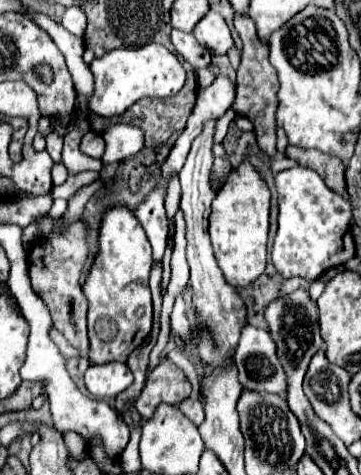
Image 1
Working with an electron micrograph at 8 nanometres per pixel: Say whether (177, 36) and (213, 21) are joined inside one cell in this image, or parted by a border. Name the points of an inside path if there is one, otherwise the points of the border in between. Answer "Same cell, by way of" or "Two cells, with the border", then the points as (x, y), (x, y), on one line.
Two cells, with the border (192, 32), (194, 34), (194, 37), (198, 40), (198, 43), (206, 47), (206, 49), (210, 50), (211, 54), (213, 54)

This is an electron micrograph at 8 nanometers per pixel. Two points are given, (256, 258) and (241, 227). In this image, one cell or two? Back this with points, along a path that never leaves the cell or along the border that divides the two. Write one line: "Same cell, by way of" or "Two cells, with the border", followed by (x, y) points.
Same cell, by way of (247, 260)

